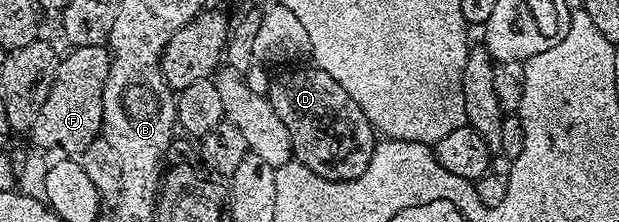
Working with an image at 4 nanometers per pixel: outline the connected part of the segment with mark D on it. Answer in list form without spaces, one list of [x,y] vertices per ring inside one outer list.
[[[295,66],[290,70],[280,71],[283,73],[279,77],[276,75],[271,81],[269,95],[273,110],[277,110],[277,118],[281,118],[281,122],[285,122],[285,130],[289,130],[294,159],[309,166],[313,174],[326,180],[356,180],[358,176],[365,174],[373,158],[377,133],[369,118],[365,118],[361,106],[353,102],[353,98],[333,77],[314,66],[303,67],[305,66]]]

